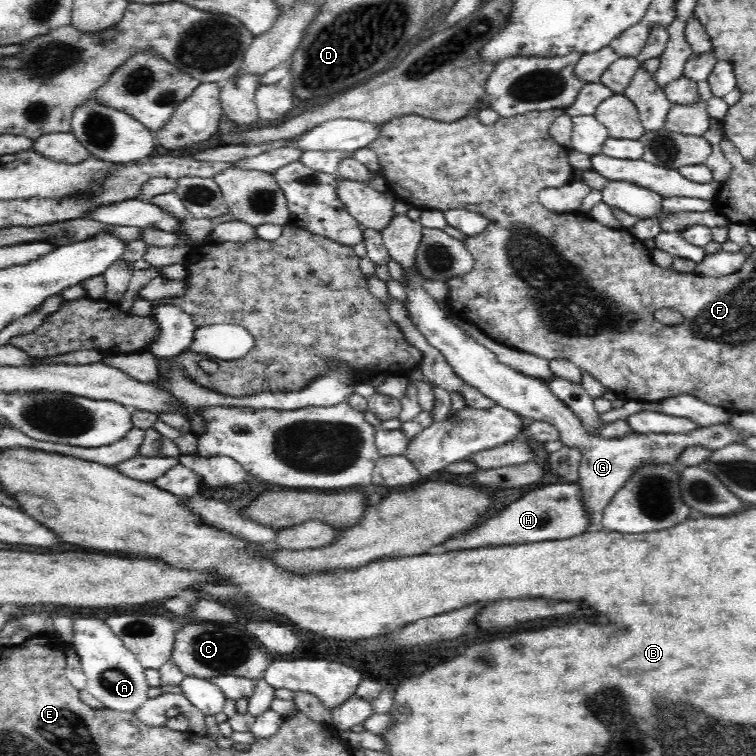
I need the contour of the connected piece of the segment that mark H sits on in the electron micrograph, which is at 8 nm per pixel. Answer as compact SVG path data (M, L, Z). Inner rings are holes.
M547 482L543 487L530 488L530 494L511 502L502 512L486 520L482 526L468 530L462 540L450 538L444 542L446 552L474 550L484 546L514 546L526 542L572 538L589 530L589 514L585 509L581 490L577 482Z

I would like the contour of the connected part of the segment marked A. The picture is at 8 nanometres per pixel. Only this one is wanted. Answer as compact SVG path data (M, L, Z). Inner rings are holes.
M96 618L74 619L72 647L82 663L82 671L87 677L88 690L92 696L100 700L104 709L134 713L148 700L148 690L151 688L145 678L145 667L135 658L122 639L112 633L105 620Z

